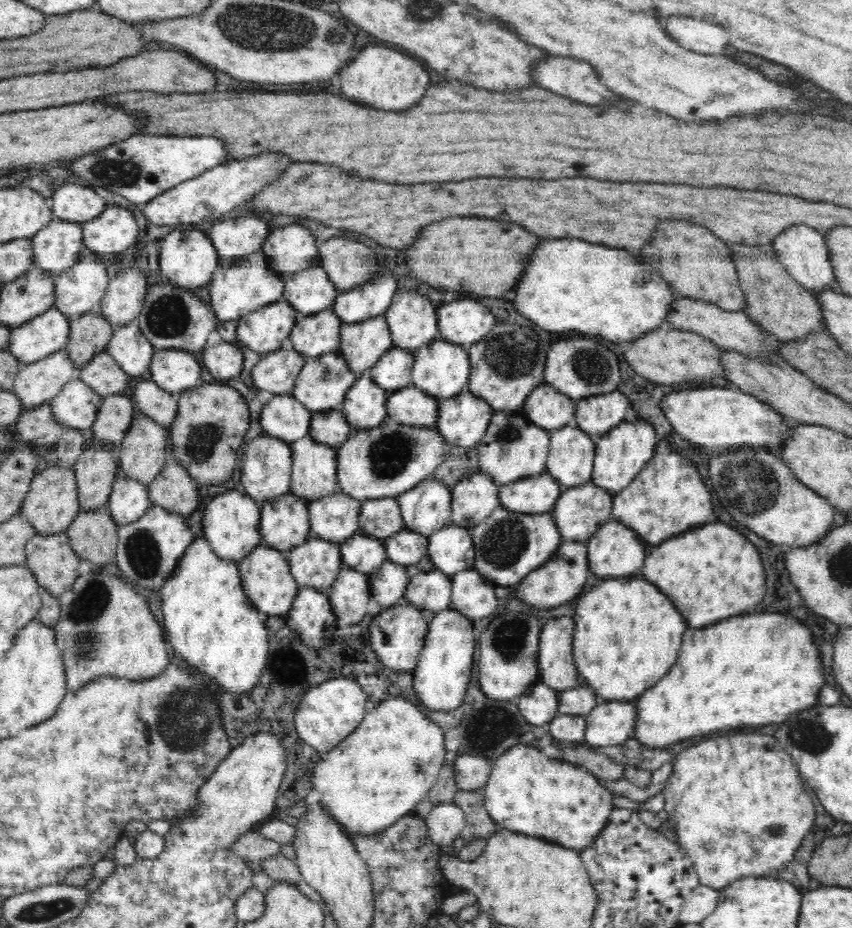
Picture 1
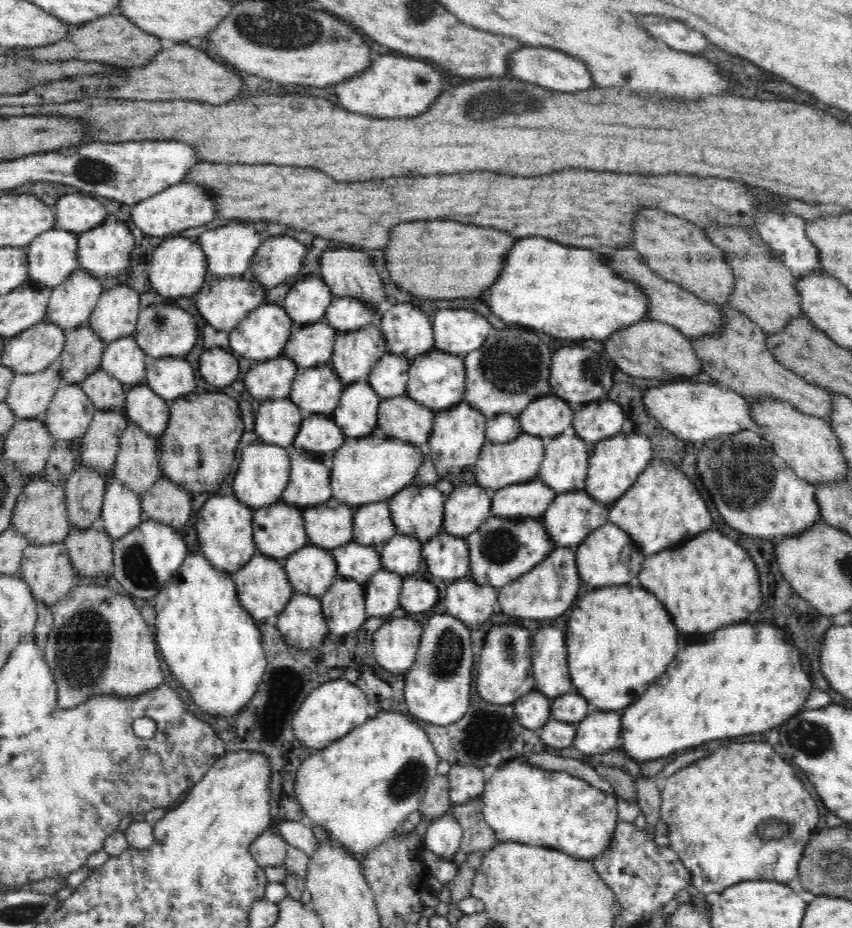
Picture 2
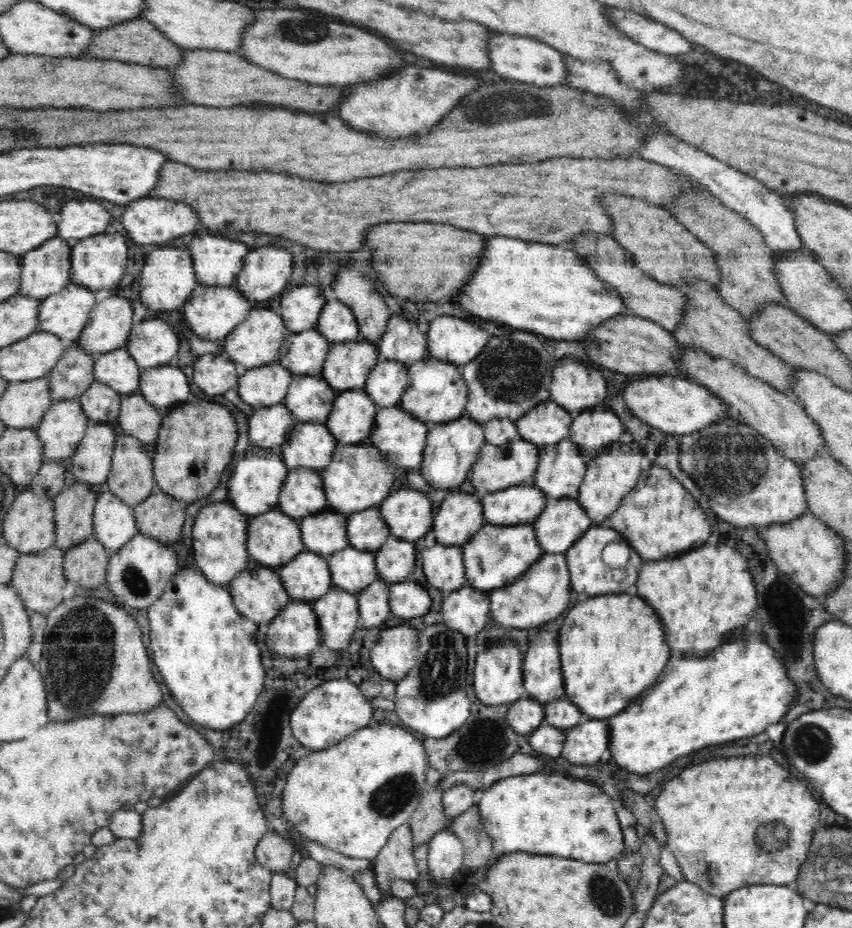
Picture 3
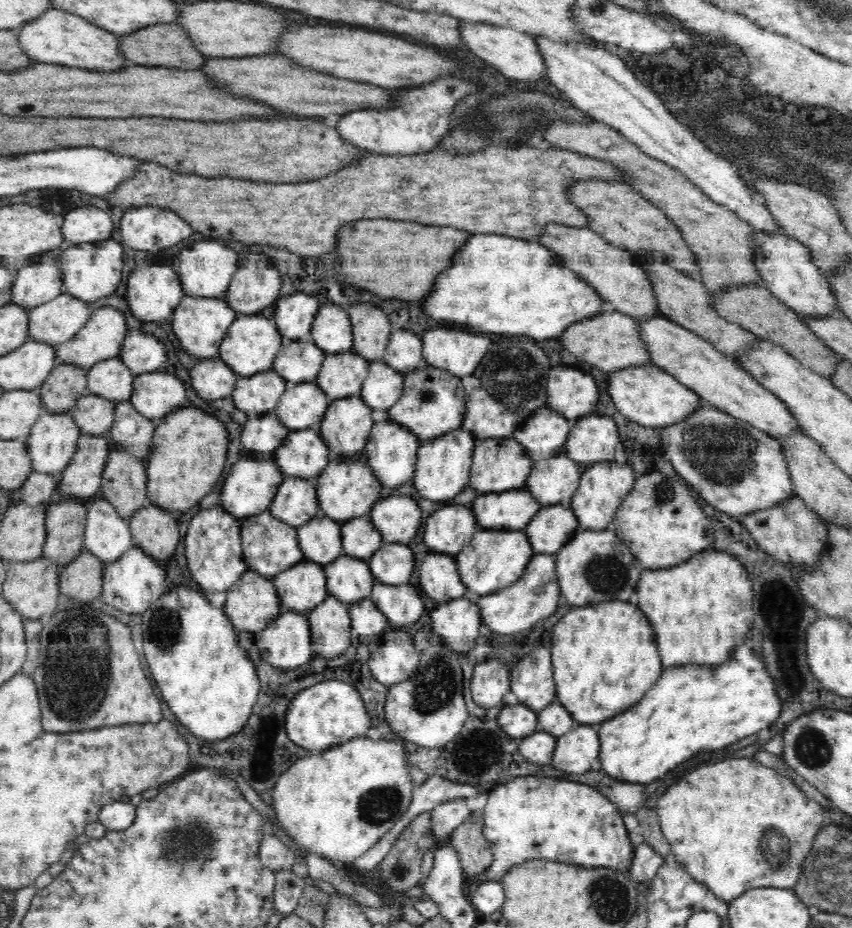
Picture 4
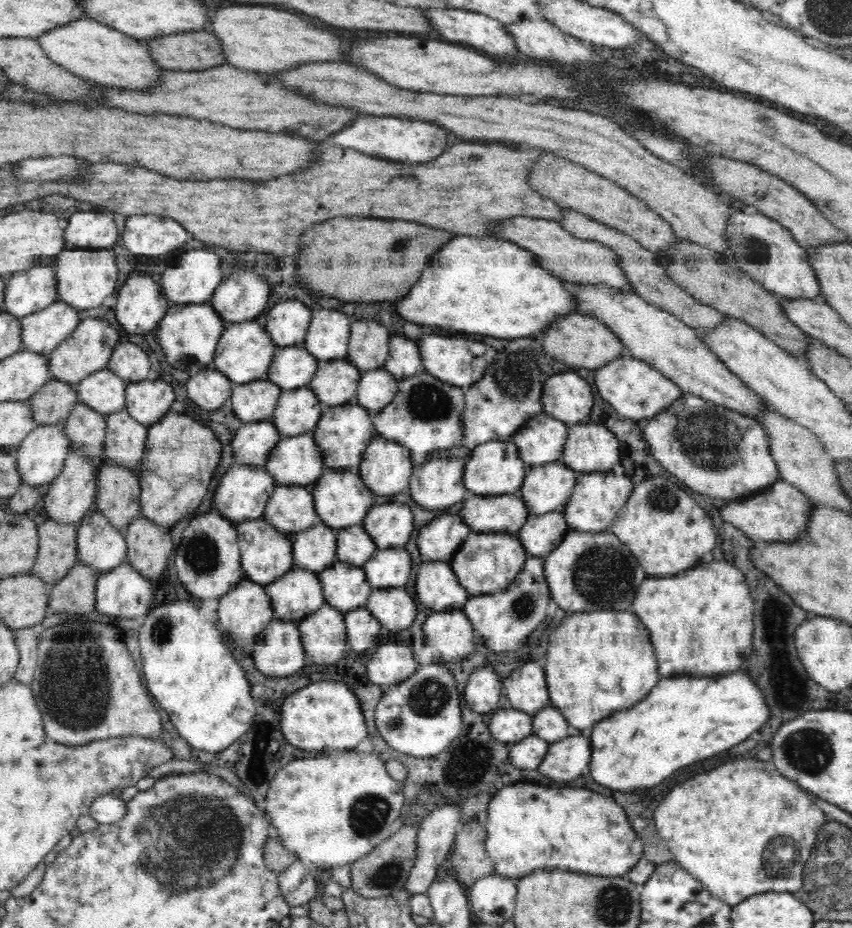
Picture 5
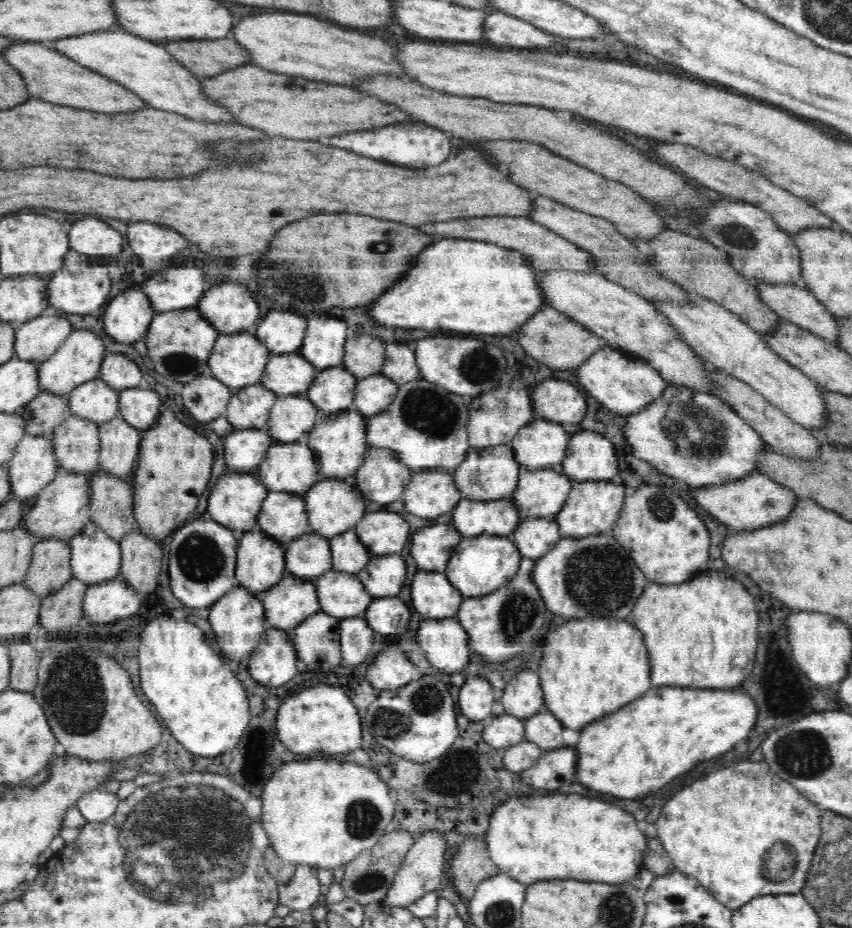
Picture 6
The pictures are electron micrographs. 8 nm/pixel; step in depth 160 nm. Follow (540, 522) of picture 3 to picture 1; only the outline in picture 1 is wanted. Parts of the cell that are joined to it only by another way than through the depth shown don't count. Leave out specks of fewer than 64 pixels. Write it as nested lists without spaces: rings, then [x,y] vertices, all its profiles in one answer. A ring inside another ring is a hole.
[[[590,482],[563,489],[555,506],[552,516],[560,535],[562,535],[562,540],[570,540],[586,545],[594,532],[611,519],[613,496],[608,491]]]

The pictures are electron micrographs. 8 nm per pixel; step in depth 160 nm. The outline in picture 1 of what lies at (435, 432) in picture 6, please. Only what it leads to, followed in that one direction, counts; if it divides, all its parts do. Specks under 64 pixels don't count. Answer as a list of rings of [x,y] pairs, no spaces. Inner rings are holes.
[[[435,341],[430,345],[413,350],[412,353],[414,355],[412,384],[420,391],[443,399],[456,396],[468,384],[470,372],[468,348],[446,341]]]

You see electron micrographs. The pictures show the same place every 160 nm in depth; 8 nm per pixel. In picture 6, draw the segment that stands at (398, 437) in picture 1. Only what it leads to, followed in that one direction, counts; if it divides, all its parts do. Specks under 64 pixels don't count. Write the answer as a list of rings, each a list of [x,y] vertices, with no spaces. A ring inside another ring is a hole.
[[[321,477],[310,490],[302,494],[302,497],[306,503],[311,532],[327,539],[355,529],[360,519],[369,511],[366,508],[370,508],[364,504],[364,496],[356,490],[350,479],[338,480]]]

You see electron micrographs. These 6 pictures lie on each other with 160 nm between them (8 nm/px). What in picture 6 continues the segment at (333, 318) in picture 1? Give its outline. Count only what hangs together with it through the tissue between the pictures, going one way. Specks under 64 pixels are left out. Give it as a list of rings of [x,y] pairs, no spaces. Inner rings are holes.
[[[300,353],[272,354],[261,383],[278,397],[304,396],[314,382],[315,371],[315,366]]]

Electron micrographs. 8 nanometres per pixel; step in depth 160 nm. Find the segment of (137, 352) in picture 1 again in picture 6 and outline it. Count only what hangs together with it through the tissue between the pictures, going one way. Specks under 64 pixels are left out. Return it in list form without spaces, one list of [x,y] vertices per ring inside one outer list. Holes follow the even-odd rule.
[[[100,378],[77,386],[67,396],[73,416],[83,420],[102,425],[119,416],[120,393]]]

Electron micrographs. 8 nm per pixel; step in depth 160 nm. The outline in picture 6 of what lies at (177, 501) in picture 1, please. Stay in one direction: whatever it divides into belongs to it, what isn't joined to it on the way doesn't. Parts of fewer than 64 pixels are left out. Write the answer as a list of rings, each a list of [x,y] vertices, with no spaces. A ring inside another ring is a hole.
[[[132,531],[120,540],[122,563],[116,579],[124,579],[142,598],[149,596],[158,586],[164,549],[160,540],[152,539],[142,531]]]

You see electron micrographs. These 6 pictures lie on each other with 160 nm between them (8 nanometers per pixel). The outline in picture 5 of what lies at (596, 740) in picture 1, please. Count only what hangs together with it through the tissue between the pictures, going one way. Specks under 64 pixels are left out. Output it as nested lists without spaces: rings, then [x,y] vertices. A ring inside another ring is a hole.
[[[568,735],[549,743],[546,757],[539,767],[540,772],[558,782],[574,780],[578,776],[591,776],[590,754],[590,737]]]

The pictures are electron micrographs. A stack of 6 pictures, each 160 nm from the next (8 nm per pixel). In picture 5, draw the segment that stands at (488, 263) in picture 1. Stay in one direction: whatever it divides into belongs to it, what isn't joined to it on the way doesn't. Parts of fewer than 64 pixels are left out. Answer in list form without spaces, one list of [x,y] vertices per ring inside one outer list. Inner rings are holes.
[[[342,216],[328,220],[322,226],[314,226],[302,236],[298,276],[316,296],[332,296],[340,298],[342,302],[390,302],[410,292],[422,270],[428,266],[432,254],[436,254],[452,238],[454,236],[450,232],[426,228],[422,224],[412,224],[406,220],[370,220],[358,216],[354,216],[352,220]],[[394,240],[414,242],[408,242],[412,248],[404,248],[402,254],[384,250],[384,246],[396,246]]]

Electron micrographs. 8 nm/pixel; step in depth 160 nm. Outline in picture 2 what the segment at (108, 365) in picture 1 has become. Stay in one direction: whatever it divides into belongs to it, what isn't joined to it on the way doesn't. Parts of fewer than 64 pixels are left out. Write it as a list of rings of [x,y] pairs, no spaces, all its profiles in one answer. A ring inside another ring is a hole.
[[[98,368],[90,373],[80,384],[90,397],[94,407],[100,412],[123,410],[126,402],[126,387],[118,379]]]

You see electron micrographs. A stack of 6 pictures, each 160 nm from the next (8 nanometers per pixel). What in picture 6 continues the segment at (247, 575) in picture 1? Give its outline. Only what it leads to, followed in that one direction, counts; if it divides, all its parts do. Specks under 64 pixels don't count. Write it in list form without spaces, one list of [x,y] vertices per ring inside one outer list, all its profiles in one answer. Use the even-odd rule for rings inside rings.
[[[238,586],[218,599],[209,607],[209,611],[208,621],[215,634],[216,644],[220,647],[220,654],[234,661],[248,660],[266,630],[266,613],[262,601],[256,599],[256,595],[248,589]]]

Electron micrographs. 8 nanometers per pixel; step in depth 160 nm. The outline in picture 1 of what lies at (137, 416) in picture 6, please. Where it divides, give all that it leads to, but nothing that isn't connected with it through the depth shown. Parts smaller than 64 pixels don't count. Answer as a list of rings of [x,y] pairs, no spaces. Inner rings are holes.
[[[156,349],[149,370],[152,381],[176,396],[202,384],[202,365],[194,353]]]

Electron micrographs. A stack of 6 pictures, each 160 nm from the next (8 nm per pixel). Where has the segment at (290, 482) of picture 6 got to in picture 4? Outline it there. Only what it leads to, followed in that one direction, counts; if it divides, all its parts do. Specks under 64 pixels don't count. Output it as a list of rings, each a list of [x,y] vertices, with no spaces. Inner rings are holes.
[[[291,430],[271,455],[284,476],[315,480],[328,466],[331,454],[320,430]]]

